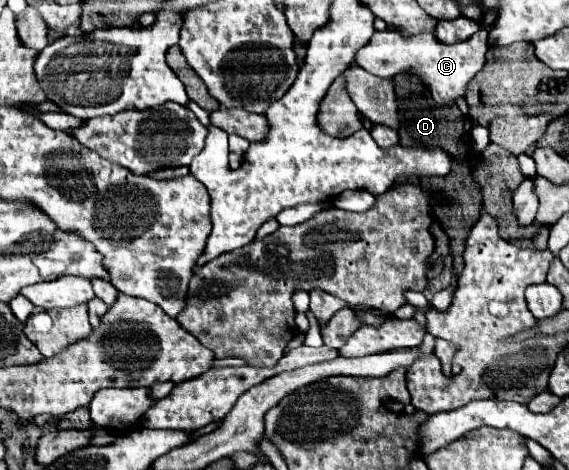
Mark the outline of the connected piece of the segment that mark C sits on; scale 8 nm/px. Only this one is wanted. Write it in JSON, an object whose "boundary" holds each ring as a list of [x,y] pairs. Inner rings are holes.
{"boundary":[[[393,29],[385,31],[375,31],[373,37],[365,47],[359,49],[355,55],[355,63],[363,67],[365,71],[379,75],[379,77],[393,77],[403,71],[413,71],[417,73],[425,85],[429,85],[433,99],[437,105],[447,105],[449,101],[455,101],[457,97],[465,95],[465,87],[469,79],[483,67],[485,63],[485,53],[487,53],[487,33],[475,33],[467,41],[453,43],[453,45],[441,45],[437,37],[431,33],[425,35],[413,35],[413,37],[403,37]]]}

